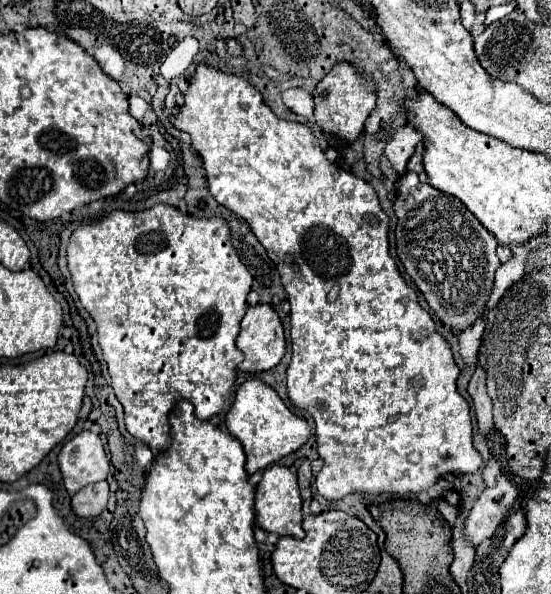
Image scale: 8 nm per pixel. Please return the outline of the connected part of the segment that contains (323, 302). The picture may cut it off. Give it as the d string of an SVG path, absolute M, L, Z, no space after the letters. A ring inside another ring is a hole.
M200 64L196 68L194 78L190 80L190 88L184 94L184 106L178 110L176 116L172 116L172 124L178 130L184 130L192 136L192 146L200 154L206 170L208 190L228 210L244 218L254 232L254 236L260 240L260 244L266 248L270 260L276 264L276 270L280 274L282 286L286 290L288 302L290 302L290 338L292 338L292 360L286 372L286 386L288 396L294 406L304 408L312 414L316 424L316 442L318 442L318 454L324 460L324 468L316 476L316 490L326 500L340 500L348 494L414 494L424 492L432 488L442 476L446 474L474 474L482 468L482 456L474 448L472 442L472 420L470 420L470 406L468 402L458 394L456 380L458 380L458 366L452 356L452 346L448 340L436 330L434 320L430 314L420 306L416 292L406 284L406 280L400 276L398 266L394 258L390 256L390 244L388 244L388 228L390 220L382 212L378 196L374 188L356 178L354 174L346 172L336 163L326 160L316 136L298 122L286 122L280 120L262 100L262 94L250 84L248 76L236 76L236 74L224 74L220 70L214 70L206 64Z

